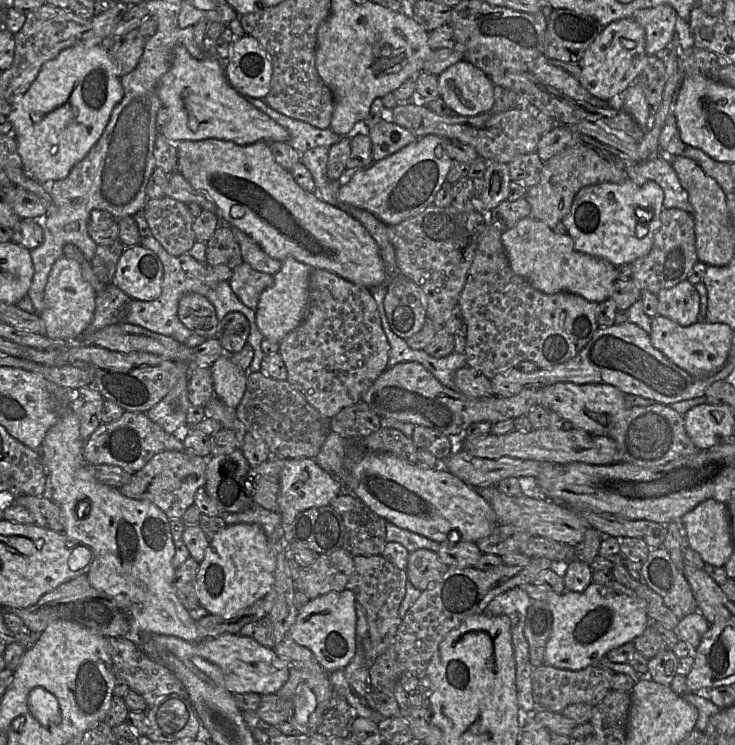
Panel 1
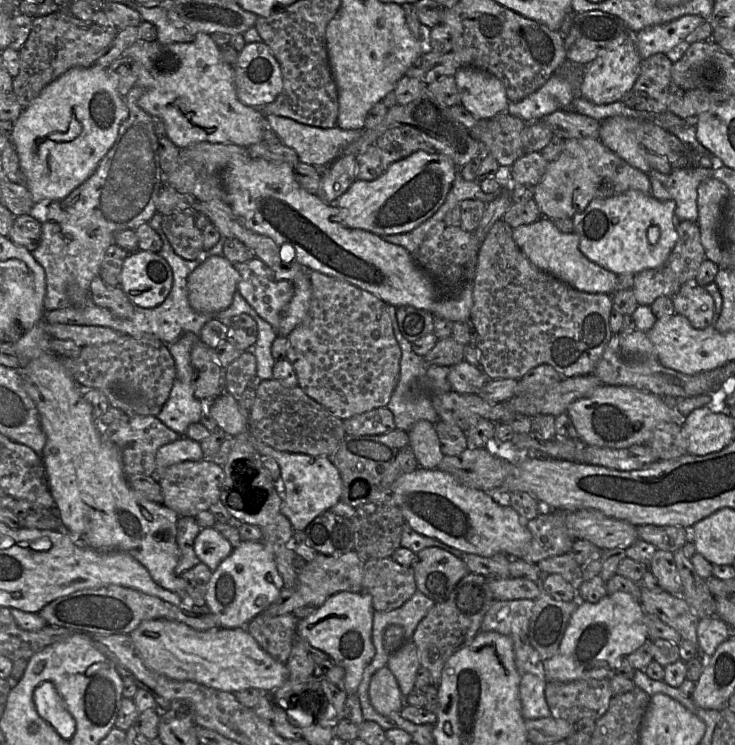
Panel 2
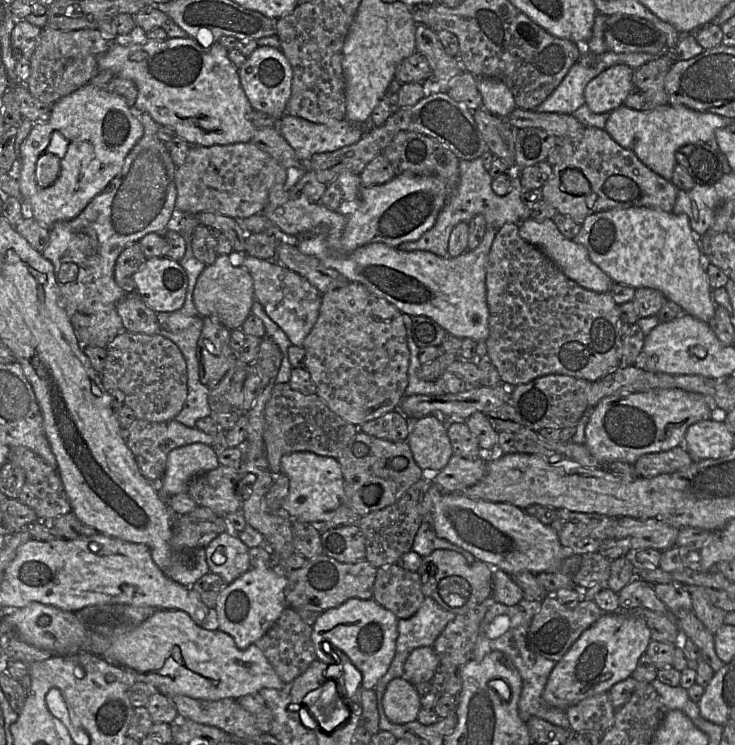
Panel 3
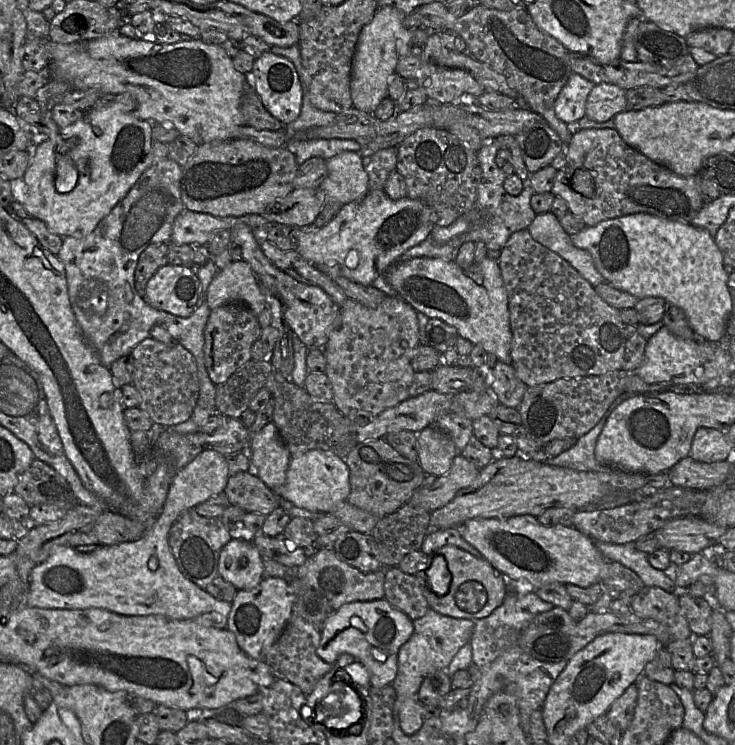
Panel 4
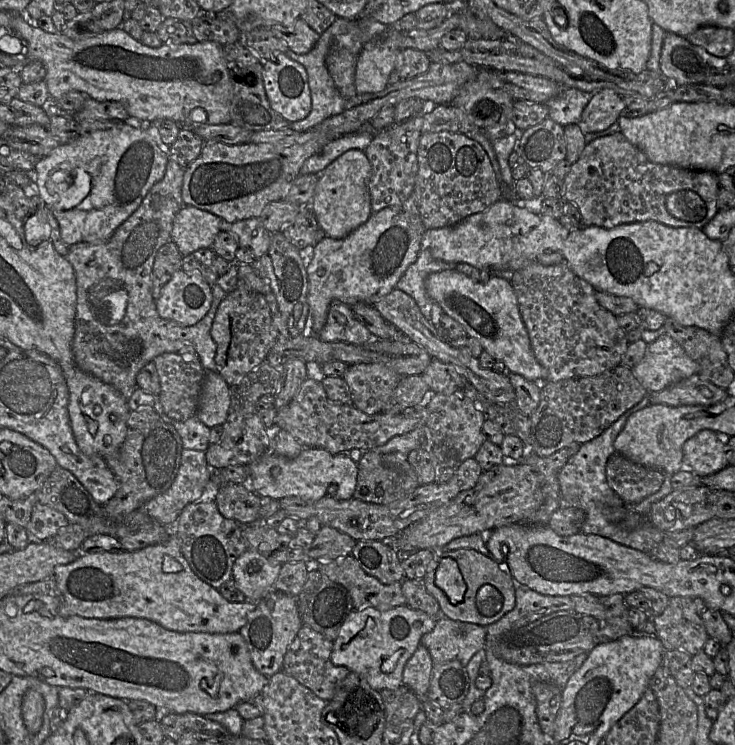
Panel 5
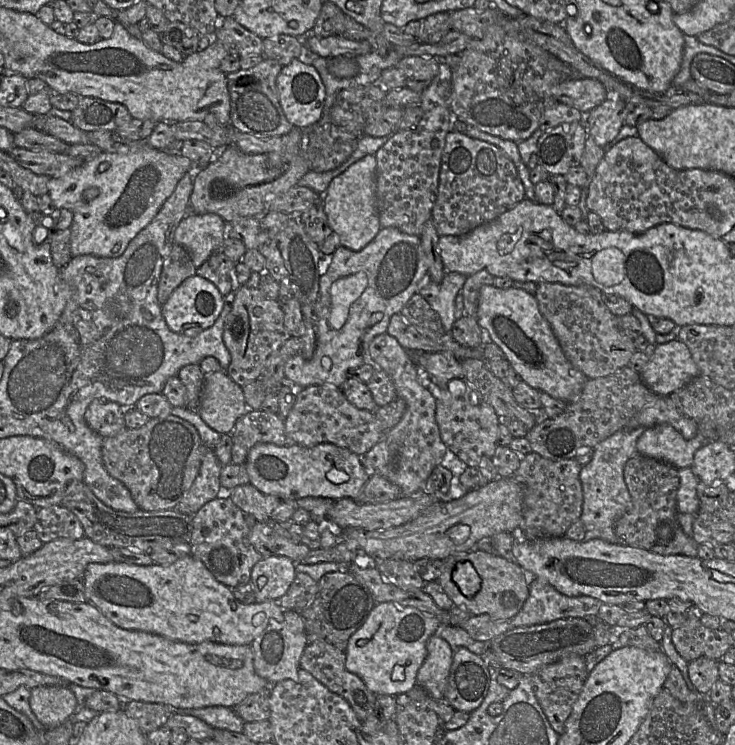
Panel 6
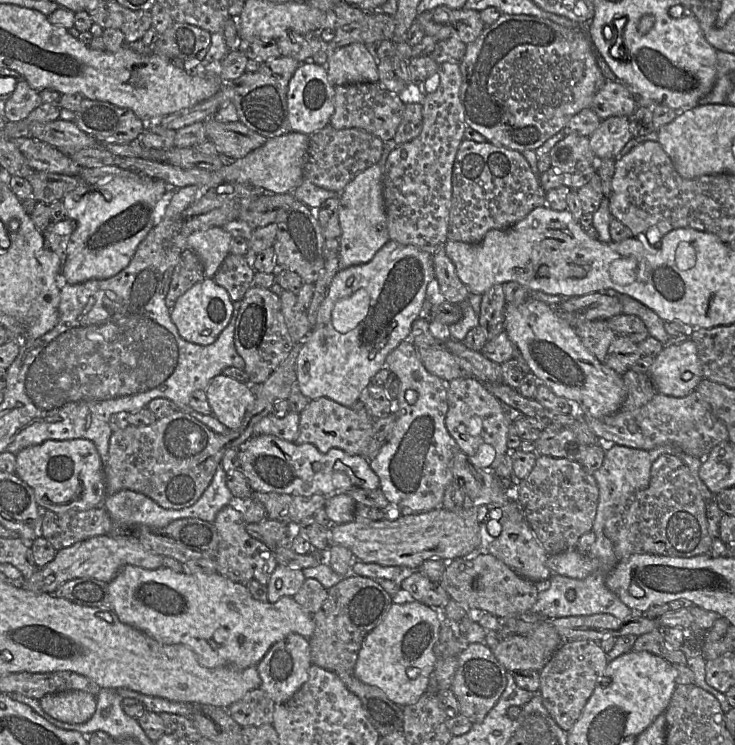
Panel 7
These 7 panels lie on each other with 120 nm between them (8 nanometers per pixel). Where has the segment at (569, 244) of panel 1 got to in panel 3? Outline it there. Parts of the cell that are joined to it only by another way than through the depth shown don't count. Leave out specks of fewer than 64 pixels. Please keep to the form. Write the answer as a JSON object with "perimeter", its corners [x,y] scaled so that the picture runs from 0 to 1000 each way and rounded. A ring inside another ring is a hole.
{"perimeter":[[[716,294],[706,299],[706,315],[721,329],[735,334],[771,373],[788,384],[812,393],[826,393],[834,383],[830,370],[805,352],[796,330],[771,321],[751,294],[739,297]]]}

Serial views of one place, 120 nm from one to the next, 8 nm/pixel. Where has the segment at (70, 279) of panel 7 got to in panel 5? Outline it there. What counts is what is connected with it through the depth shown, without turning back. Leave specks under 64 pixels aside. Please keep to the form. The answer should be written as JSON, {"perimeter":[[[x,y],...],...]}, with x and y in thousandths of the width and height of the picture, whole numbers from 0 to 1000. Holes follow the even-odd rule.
{"perimeter":[[[166,164],[155,172],[132,174],[82,193],[54,212],[46,227],[49,256],[78,295],[88,328],[141,326],[186,282],[204,254],[222,239],[230,213],[226,201],[214,196],[197,172],[185,172]]]}

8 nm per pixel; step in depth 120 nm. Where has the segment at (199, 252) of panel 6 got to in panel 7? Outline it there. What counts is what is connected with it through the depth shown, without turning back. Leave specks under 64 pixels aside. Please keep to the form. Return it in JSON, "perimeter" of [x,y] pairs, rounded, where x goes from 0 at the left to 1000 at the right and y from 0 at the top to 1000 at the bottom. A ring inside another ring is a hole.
{"perimeter":[[[302,305],[267,310],[254,319],[254,329],[273,348],[279,372],[290,373],[313,340],[316,315]]]}

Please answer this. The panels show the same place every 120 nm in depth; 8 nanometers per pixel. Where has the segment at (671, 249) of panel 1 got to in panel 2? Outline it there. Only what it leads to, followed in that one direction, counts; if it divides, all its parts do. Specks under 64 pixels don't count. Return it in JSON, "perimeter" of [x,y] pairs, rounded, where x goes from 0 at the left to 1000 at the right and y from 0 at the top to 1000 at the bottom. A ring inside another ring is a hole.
{"perimeter":[[[920,291],[921,325],[907,349],[897,358],[875,362],[863,369],[861,391],[868,409],[884,411],[895,399],[914,399],[924,387],[939,379],[947,379],[954,353],[961,348],[959,336],[952,321],[948,298],[922,297]]]}

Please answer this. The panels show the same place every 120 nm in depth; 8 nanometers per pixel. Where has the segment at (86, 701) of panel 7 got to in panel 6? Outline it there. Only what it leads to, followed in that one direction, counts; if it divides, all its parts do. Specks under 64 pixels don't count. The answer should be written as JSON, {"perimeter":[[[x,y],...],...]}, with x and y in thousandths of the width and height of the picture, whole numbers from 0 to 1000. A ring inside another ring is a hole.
{"perimeter":[[[53,921],[41,926],[39,946],[60,976],[75,977],[94,966],[109,949],[102,932],[90,922]]]}

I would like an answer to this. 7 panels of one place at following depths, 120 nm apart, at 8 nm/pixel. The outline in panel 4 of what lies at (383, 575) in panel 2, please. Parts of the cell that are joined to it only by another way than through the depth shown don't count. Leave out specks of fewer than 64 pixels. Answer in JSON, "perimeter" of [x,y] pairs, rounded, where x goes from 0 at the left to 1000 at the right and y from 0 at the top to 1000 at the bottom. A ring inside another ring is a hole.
{"perimeter":[[[540,760],[524,764],[522,793],[522,804],[562,834],[585,817],[567,773],[552,770]]]}

